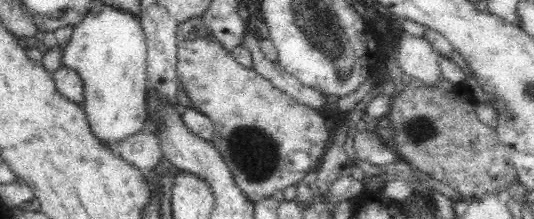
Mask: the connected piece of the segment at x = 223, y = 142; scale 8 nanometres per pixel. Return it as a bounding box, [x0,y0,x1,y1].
[177,16,330,203]

